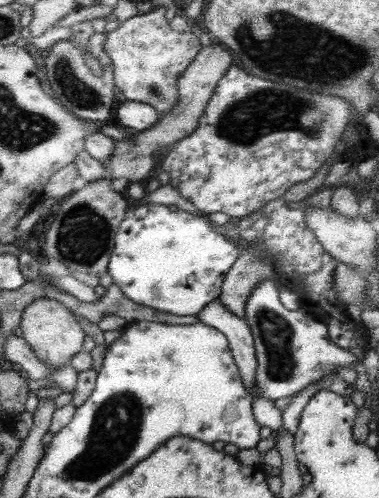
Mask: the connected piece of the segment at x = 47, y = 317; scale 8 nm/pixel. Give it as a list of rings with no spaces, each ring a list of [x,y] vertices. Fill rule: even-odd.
[[[42,297],[32,301],[22,313],[19,327],[22,329],[22,338],[30,345],[36,358],[50,366],[50,370],[62,370],[69,365],[74,354],[83,351],[85,333],[74,313],[56,299]]]

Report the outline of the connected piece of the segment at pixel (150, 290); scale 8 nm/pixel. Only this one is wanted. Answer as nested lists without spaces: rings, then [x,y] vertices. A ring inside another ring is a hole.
[[[157,204],[142,205],[138,206],[138,208],[134,208],[134,210],[128,210],[116,231],[114,244],[113,254],[109,258],[109,263],[107,264],[107,270],[111,276],[112,282],[136,304],[185,317],[191,317],[198,314],[208,302],[212,302],[212,300],[219,298],[226,273],[230,270],[230,267],[234,264],[234,261],[242,251],[239,243],[235,241],[230,242],[223,234],[216,232],[213,229],[212,223],[206,219],[206,215],[202,215],[202,213],[190,214],[189,212],[180,209],[172,212],[168,209],[168,206]]]

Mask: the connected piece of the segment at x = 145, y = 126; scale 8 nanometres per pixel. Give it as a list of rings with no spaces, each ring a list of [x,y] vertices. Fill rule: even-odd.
[[[132,99],[120,104],[116,110],[116,120],[119,126],[136,131],[146,131],[157,124],[159,120],[157,110],[145,102]]]

